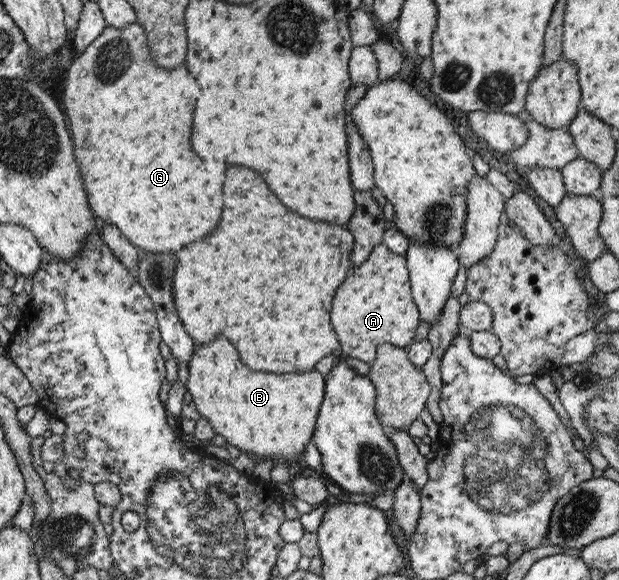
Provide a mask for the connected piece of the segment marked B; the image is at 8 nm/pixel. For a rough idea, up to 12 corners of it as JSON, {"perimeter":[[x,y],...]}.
{"perimeter":[[222,336],[185,383],[214,435],[293,466],[325,380],[250,372]]}

